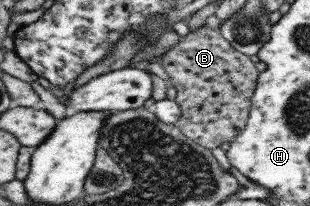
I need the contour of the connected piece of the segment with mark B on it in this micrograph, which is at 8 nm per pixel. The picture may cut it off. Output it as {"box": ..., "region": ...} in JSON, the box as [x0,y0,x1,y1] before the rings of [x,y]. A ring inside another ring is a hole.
{"box":[158,25,260,150],"region":[[[204,25],[180,36],[178,43],[162,54],[158,60],[168,74],[172,87],[176,89],[174,100],[177,102],[181,114],[174,126],[187,139],[210,150],[219,147],[223,142],[229,143],[242,131],[247,120],[260,67],[252,64],[248,56],[232,49],[217,29]]]}

